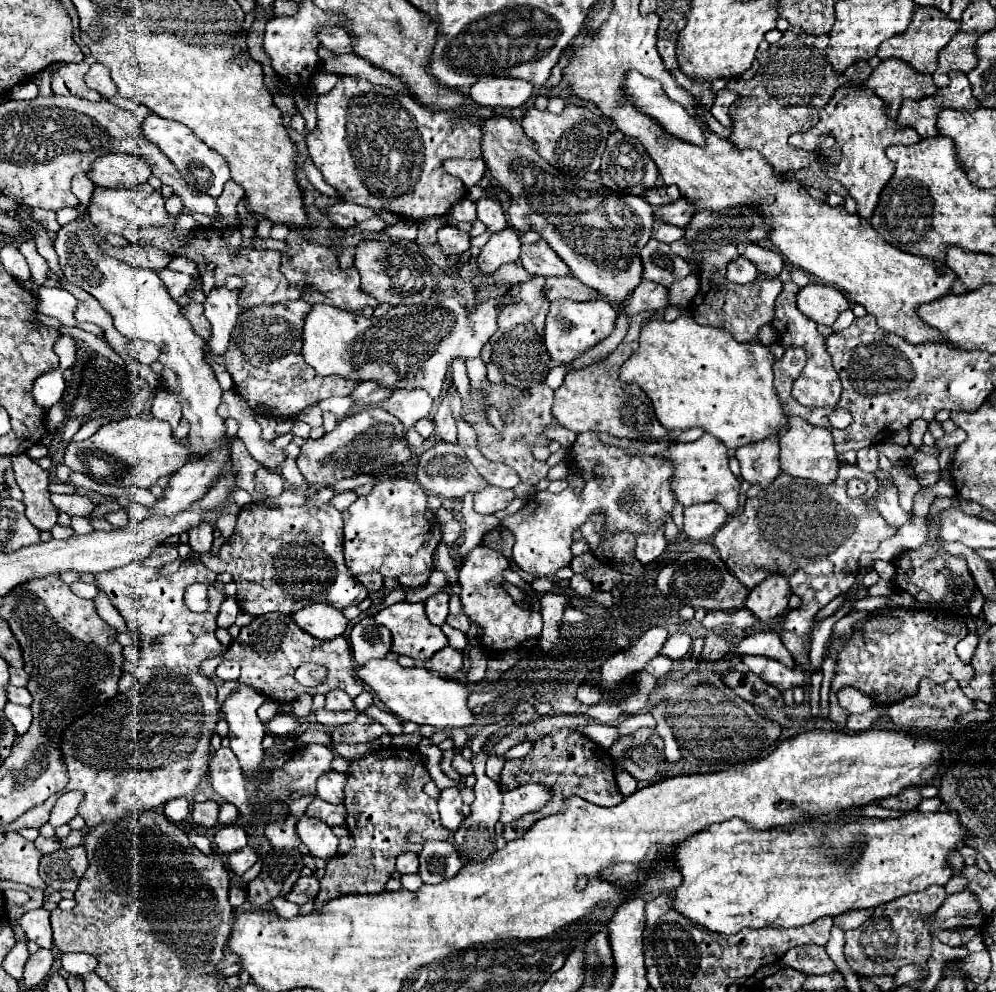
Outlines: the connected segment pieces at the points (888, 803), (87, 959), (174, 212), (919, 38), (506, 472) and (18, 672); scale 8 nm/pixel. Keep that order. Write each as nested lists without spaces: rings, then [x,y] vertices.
[[[913,788],[913,790],[905,790],[905,794],[899,794],[897,798],[885,798],[885,800],[875,800],[873,804],[875,806],[881,806],[881,808],[891,808],[891,810],[899,810],[899,812],[909,812],[909,810],[915,810],[921,802],[921,794],[919,794],[919,788]]]
[[[63,954],[61,964],[63,964],[63,968],[69,974],[81,974],[81,976],[85,976],[85,974],[89,974],[89,972],[95,970],[97,960],[91,954]]]
[[[172,195],[166,199],[165,208],[168,214],[171,214],[171,216],[175,216],[176,218],[179,214],[182,213],[184,206],[179,196]]]
[[[917,6],[915,14],[913,14],[913,22],[911,26],[897,36],[891,36],[889,40],[881,42],[877,56],[881,60],[887,58],[901,58],[905,60],[909,66],[913,66],[917,72],[925,72],[925,74],[933,74],[937,70],[937,60],[939,60],[939,52],[953,40],[953,36],[959,32],[961,22],[949,20],[949,18],[939,18],[939,16],[927,16],[927,12],[941,12],[937,8],[923,8]]]
[[[467,448],[465,454],[467,454],[467,458],[471,458],[473,466],[479,470],[479,474],[489,484],[495,484],[495,486],[501,486],[501,488],[513,488],[513,486],[519,484],[519,478],[517,478],[515,470],[511,470],[505,464],[493,464],[493,462],[489,462],[487,458],[481,456],[481,452],[477,448]]]
[[[9,668],[9,674],[11,674],[11,678],[9,678],[9,684],[13,684],[13,686],[25,686],[27,684],[27,680],[29,680],[29,676],[25,674],[25,670],[23,668]]]

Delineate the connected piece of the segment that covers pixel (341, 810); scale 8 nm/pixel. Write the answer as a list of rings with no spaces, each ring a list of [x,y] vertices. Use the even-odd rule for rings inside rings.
[[[315,798],[307,806],[307,814],[309,816],[319,816],[329,826],[335,826],[335,824],[343,824],[345,822],[345,806],[343,804],[329,804],[329,802],[321,800],[321,798]]]

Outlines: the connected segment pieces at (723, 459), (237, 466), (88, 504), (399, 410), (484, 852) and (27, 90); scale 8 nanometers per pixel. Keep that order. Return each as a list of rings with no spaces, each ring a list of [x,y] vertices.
[[[703,434],[699,440],[689,444],[677,444],[663,454],[663,458],[669,458],[675,464],[673,472],[673,492],[675,498],[683,506],[691,506],[697,502],[717,502],[727,512],[737,510],[737,498],[739,498],[739,480],[729,470],[729,454],[721,440],[717,440],[711,434]]]
[[[233,438],[233,444],[231,444],[231,466],[237,476],[237,486],[247,490],[257,502],[265,500],[263,494],[257,494],[253,490],[253,474],[257,472],[257,468],[261,468],[261,464],[245,452],[245,444],[239,442],[239,438]]]
[[[51,494],[51,502],[69,516],[89,516],[95,504],[79,494]]]
[[[397,390],[387,398],[387,412],[397,416],[405,428],[415,426],[417,420],[427,418],[431,412],[433,400],[425,390]]]
[[[481,752],[477,756],[473,756],[473,774],[477,778],[477,784],[475,784],[475,802],[471,804],[471,816],[467,816],[459,830],[455,832],[455,848],[459,852],[459,858],[463,864],[471,864],[471,862],[483,862],[485,858],[489,858],[497,846],[495,846],[495,824],[499,820],[499,810],[501,810],[501,790],[499,790],[499,784],[495,780],[491,780],[487,774],[485,774],[485,758],[487,758],[487,752]]]
[[[25,82],[21,86],[15,86],[11,90],[11,96],[13,100],[31,100],[31,98],[37,98],[39,96],[39,88],[35,82]]]

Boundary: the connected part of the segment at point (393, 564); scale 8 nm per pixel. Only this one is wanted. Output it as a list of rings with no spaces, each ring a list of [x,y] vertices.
[[[387,478],[379,480],[377,486],[367,496],[357,498],[347,510],[343,510],[343,554],[345,564],[353,576],[379,572],[381,576],[397,578],[401,574],[427,574],[433,570],[433,556],[441,542],[441,522],[429,510],[427,494],[417,482],[409,482],[403,478]]]

